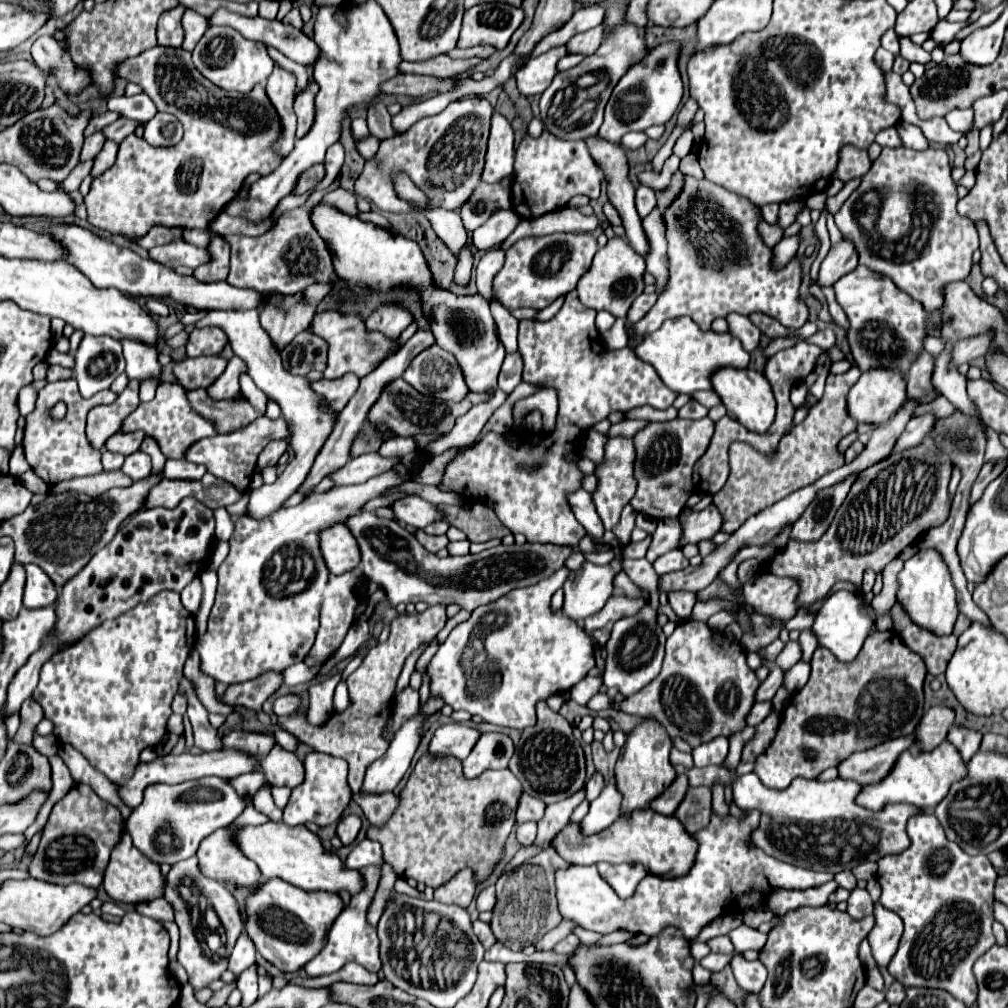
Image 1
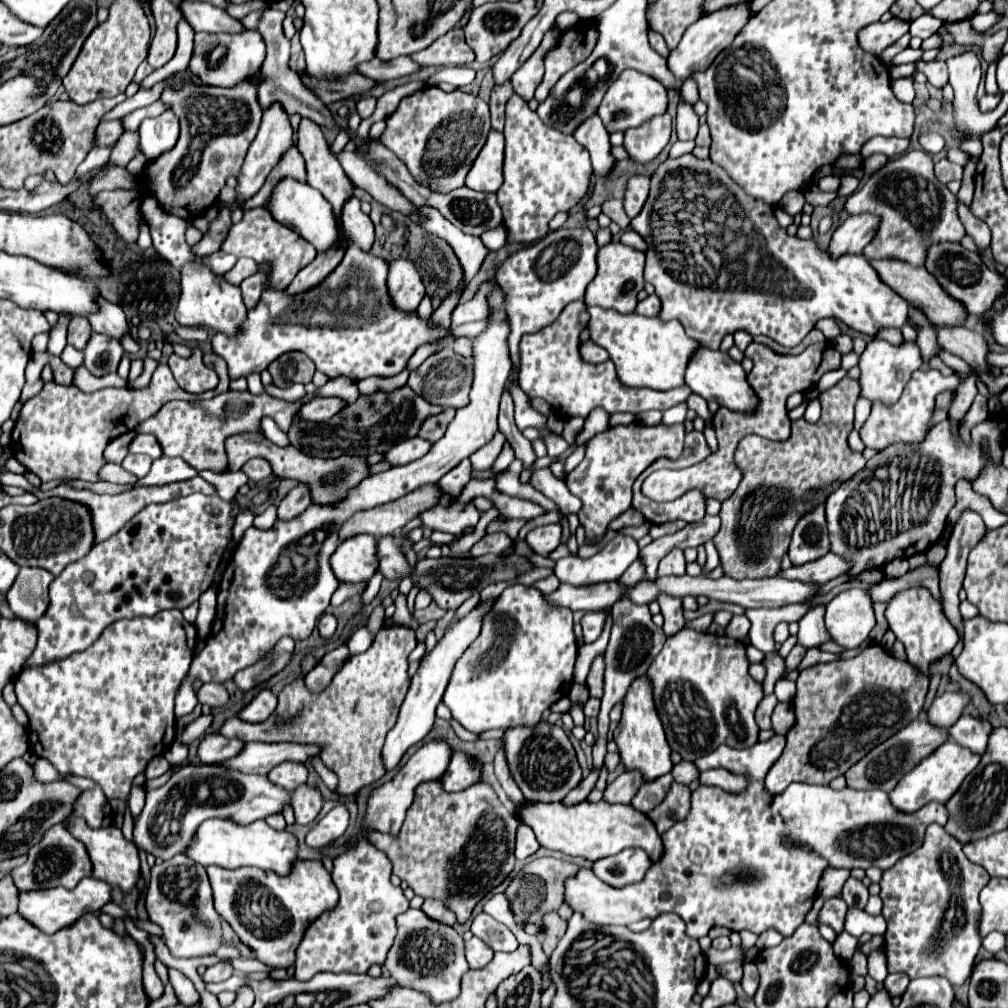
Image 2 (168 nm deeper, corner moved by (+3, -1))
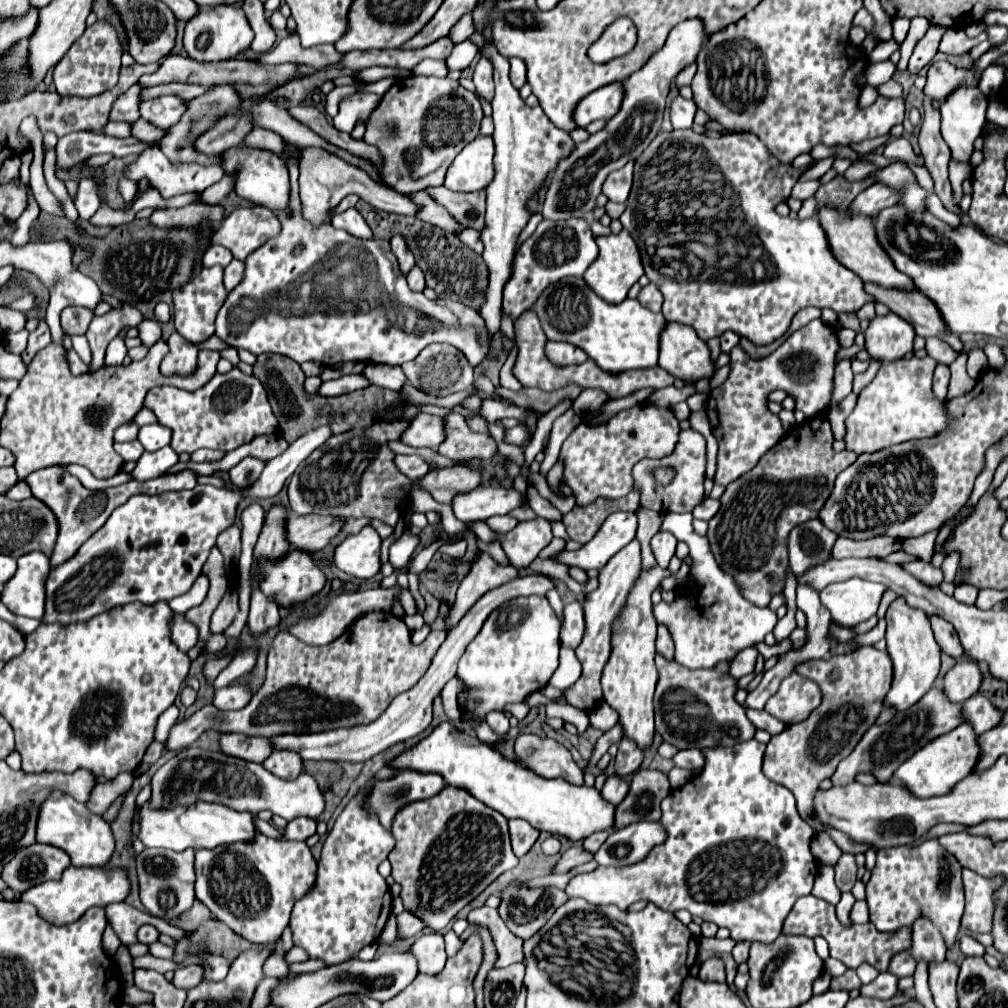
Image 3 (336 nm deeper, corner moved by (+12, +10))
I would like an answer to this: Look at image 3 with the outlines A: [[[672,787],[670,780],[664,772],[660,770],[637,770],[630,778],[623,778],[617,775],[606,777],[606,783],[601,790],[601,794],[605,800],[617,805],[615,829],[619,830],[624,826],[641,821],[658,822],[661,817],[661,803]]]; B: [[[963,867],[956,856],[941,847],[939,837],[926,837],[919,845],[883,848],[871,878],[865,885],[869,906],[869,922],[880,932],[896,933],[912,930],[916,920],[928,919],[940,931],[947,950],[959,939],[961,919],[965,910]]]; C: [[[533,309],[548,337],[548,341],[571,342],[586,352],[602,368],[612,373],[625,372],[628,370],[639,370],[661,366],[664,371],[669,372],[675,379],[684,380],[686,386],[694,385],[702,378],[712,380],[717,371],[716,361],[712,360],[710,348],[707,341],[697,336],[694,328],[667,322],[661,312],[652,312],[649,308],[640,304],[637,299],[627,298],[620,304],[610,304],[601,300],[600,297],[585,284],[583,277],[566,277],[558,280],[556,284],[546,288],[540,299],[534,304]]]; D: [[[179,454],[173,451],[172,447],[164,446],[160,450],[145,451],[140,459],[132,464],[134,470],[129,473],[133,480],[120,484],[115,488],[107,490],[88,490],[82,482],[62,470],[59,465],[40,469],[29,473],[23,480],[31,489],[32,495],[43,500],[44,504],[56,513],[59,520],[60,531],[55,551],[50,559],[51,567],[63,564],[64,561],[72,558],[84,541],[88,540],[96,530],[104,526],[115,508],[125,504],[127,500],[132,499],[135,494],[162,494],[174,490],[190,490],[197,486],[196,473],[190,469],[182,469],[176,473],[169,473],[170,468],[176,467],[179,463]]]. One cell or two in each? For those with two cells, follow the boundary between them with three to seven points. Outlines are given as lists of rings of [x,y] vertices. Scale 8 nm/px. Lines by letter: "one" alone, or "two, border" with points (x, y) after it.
A: two, border (630, 778), (629, 790), (617, 805)
B: one
C: two, border (667, 322), (659, 337), (657, 359), (659, 364)
D: two, border (168, 472), (143, 481), (133, 480)

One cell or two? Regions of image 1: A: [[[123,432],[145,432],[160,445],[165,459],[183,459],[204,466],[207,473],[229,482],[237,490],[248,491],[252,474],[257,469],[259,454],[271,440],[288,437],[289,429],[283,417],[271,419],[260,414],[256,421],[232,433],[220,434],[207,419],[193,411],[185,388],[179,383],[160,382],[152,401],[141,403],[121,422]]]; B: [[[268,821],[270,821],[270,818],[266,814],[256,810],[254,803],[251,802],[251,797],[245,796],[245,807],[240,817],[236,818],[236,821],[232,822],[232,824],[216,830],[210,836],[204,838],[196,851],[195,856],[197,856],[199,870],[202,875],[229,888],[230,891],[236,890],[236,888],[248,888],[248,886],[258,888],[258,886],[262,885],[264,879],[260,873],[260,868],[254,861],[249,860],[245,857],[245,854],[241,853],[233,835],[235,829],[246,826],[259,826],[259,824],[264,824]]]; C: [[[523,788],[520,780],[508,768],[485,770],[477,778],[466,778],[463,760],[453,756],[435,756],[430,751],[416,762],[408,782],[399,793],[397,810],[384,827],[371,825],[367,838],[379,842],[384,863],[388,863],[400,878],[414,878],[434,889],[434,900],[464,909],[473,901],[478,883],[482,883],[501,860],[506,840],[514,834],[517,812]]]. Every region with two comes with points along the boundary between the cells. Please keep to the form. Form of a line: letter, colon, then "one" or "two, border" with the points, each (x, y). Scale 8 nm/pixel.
A: two, border (217, 433), (198, 439), (184, 452), (183, 458)
B: one
C: two, border (477, 883), (475, 881), (475, 872), (466, 866), (434, 889)

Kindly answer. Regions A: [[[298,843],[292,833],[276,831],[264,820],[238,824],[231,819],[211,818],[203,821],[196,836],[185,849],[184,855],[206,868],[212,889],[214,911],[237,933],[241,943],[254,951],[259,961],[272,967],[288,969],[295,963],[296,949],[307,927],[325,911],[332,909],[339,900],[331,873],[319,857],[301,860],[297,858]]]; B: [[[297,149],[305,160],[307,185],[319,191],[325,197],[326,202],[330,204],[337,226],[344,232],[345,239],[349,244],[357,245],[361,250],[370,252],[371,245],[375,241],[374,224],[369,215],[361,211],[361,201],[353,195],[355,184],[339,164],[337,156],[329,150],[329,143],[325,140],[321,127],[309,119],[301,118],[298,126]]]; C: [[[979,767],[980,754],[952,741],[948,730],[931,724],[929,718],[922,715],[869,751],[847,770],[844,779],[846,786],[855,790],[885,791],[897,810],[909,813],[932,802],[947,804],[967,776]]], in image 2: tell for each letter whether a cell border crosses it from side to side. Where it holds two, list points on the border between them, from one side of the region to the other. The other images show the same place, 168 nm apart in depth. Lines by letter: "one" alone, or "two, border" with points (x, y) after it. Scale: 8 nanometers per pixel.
A: two, border (297, 859), (287, 874), (278, 874), (257, 866), (223, 868), (210, 864), (205, 867)
B: two, border (353, 197), (341, 208), (341, 230)
C: two, border (949, 739), (941, 743), (906, 773), (889, 793)

